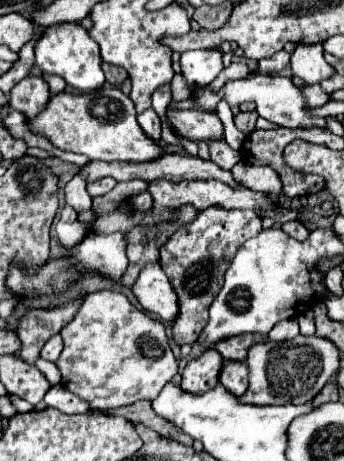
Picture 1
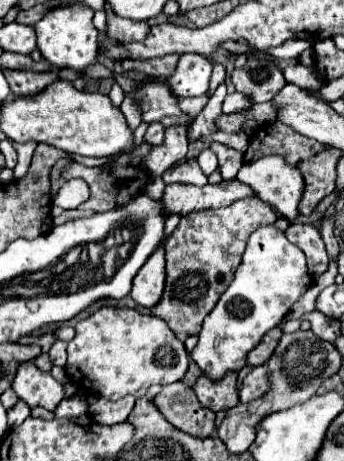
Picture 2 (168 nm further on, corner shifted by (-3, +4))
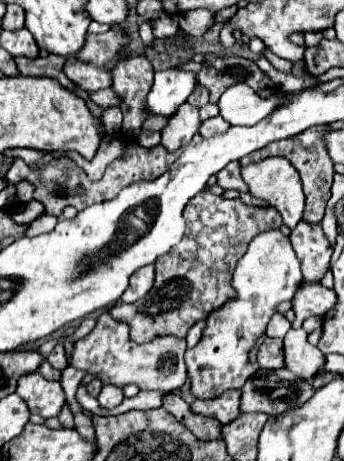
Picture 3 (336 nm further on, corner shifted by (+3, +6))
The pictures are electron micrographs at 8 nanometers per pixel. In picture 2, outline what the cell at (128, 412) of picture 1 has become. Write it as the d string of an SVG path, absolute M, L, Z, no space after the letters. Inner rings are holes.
M181 381L165 385L155 405L171 425L193 437L209 437L215 431L215 413L201 407L193 389Z

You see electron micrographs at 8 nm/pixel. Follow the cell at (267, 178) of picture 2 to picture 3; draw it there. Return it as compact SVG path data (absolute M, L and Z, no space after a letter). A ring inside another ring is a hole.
M267 157L261 159L257 163L251 163L247 167L241 167L241 177L243 181L249 185L249 193L257 199L267 201L271 207L275 207L281 217L283 223L293 229L303 215L303 207L305 207L305 195L303 195L303 187L301 187L301 179L297 169L283 157Z

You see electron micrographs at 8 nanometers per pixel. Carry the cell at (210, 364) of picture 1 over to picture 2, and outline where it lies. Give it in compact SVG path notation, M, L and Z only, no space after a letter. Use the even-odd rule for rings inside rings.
M229 373L225 375L219 383L207 379L207 377L199 377L193 391L199 399L199 403L211 411L223 411L223 409L231 409L239 403L239 389L237 389L237 375Z

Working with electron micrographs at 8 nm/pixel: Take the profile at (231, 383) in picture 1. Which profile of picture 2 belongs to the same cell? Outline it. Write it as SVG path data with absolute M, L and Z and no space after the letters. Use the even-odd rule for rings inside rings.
M253 367L251 373L247 373L247 377L241 383L241 401L249 403L251 399L259 399L269 391L269 371L267 367Z

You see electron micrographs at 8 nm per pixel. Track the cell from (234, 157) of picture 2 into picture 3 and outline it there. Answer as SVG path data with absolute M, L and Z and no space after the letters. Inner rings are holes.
M233 161L231 165L225 165L219 173L217 173L217 183L223 187L223 189L237 189L237 191L245 191L245 183L239 175L239 163Z

